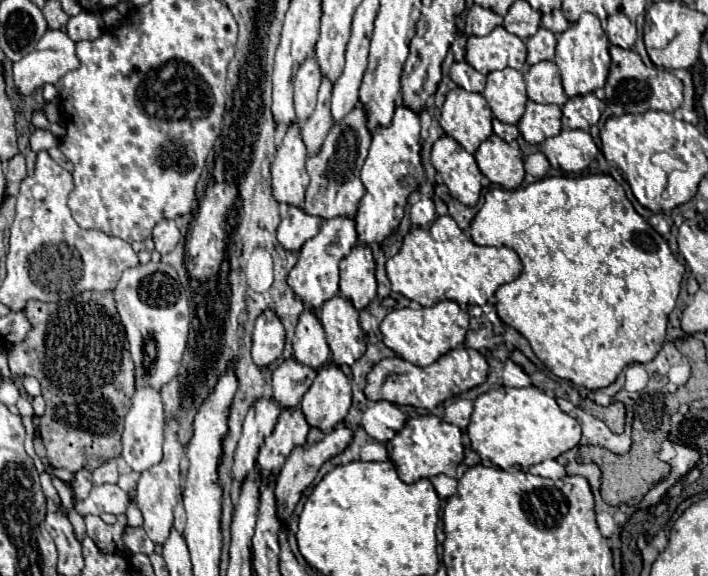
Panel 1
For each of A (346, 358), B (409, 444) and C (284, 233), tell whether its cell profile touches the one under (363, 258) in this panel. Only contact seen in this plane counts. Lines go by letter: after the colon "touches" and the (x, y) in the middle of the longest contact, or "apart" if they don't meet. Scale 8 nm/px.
A: touches (349, 303)
B: apart
C: apart

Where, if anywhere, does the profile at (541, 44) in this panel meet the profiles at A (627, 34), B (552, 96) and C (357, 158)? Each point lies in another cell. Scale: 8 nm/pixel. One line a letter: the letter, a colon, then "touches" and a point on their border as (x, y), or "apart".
A: apart
B: touches (540, 61)
C: apart

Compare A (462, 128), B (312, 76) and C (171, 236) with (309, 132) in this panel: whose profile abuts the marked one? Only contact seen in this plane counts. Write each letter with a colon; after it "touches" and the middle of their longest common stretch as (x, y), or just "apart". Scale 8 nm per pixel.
A: apart
B: touches (315, 104)
C: apart

